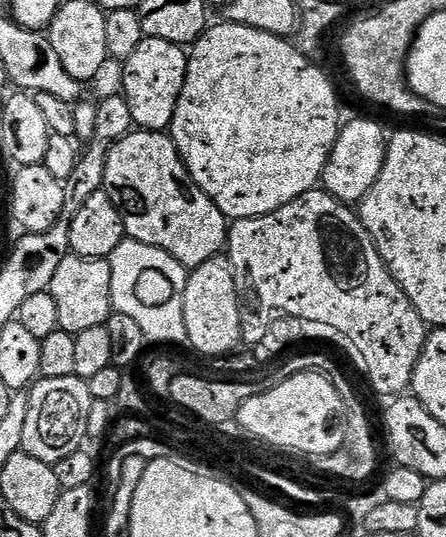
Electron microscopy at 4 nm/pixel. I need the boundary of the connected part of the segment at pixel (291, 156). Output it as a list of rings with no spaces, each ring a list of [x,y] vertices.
[[[232,22],[224,23],[217,25],[214,23],[200,36],[197,43],[192,45],[191,51],[188,53],[189,65],[183,82],[183,90],[179,94],[179,102],[175,106],[171,135],[181,155],[181,161],[187,166],[191,178],[201,187],[203,194],[207,194],[207,198],[211,198],[211,202],[215,202],[215,206],[219,206],[226,221],[232,222],[271,214],[275,210],[287,206],[287,202],[314,191],[320,185],[321,175],[327,166],[327,158],[335,146],[338,132],[341,131],[343,117],[341,117],[340,110],[337,109],[337,92],[333,89],[332,82],[325,77],[325,68],[313,64],[307,57],[304,57],[293,42],[284,36],[255,30],[251,26],[239,26]]]

